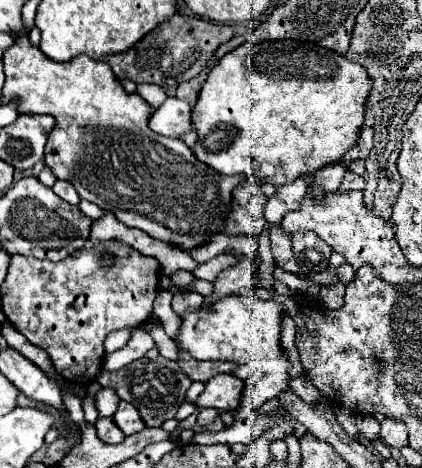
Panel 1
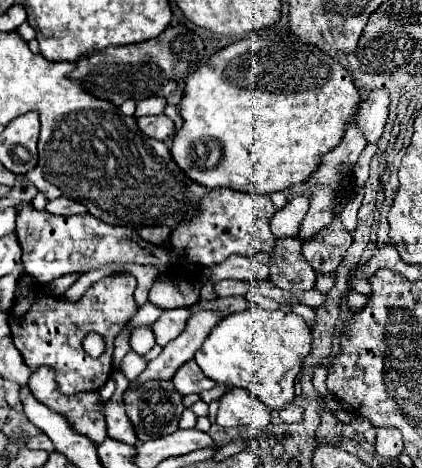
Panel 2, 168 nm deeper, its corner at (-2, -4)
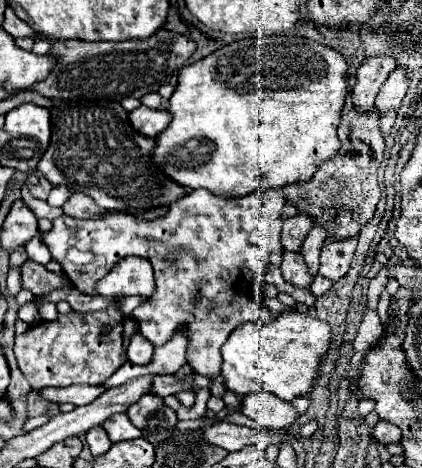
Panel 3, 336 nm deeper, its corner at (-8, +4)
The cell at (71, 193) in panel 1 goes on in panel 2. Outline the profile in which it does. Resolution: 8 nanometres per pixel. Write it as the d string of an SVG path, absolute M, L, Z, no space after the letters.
M58 198L58 200L48 202L46 210L50 214L58 214L58 216L72 216L72 214L84 214L86 206L70 200L70 198Z

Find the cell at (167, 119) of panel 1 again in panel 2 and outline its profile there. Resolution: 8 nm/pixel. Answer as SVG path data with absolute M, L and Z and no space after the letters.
M166 114L140 116L140 118L136 118L136 124L144 136L156 138L162 142L166 142L174 134L174 122Z

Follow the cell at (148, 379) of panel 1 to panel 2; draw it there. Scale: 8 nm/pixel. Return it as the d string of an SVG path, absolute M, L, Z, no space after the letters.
M162 382L162 384L146 384L138 390L126 390L124 394L124 404L126 404L126 414L134 426L134 432L138 436L138 442L148 442L156 440L160 436L172 434L178 430L178 420L184 410L182 396L174 390L172 382Z

